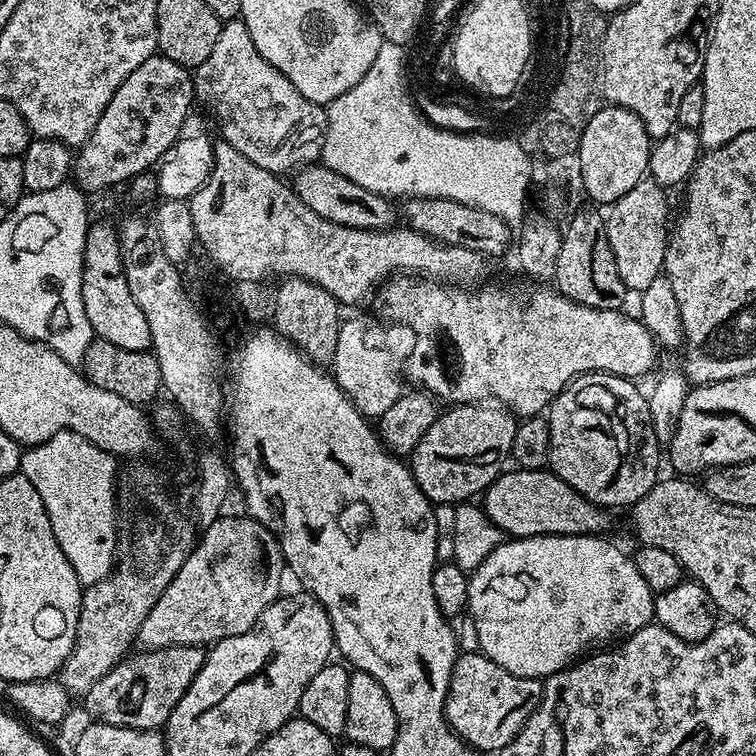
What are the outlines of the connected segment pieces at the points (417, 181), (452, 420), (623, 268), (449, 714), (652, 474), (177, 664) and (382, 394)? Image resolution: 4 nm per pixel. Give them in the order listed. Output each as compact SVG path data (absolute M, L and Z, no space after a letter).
M381 43L378 50L378 58L374 58L374 62L370 62L370 70L366 70L366 74L362 74L362 78L358 78L358 82L354 86L350 86L350 90L346 90L346 94L342 94L338 98L334 98L331 104L327 105L328 109L328 129L324 132L322 147L320 149L319 159L330 170L334 170L338 174L342 174L346 178L350 178L350 182L358 182L358 186L366 186L366 190L376 192L380 196L395 198L399 192L408 192L412 196L433 196L434 198L446 198L454 202L462 202L469 204L475 208L486 210L490 214L498 214L498 218L502 218L510 226L517 226L521 221L520 212L520 182L512 182L512 178L502 178L508 172L502 170L506 166L502 166L502 154L498 152L498 140L483 139L460 139L458 132L449 132L446 129L437 128L435 125L426 120L421 115L419 108L414 103L413 97L408 97L408 84L410 88L409 77L405 75L402 54L404 48L402 44Z
M487 403L458 404L444 411L413 449L410 467L426 499L436 506L455 506L479 497L495 482L511 457L518 420L513 413Z
M645 178L634 186L634 190L626 190L622 198L607 205L604 225L606 238L610 238L610 250L614 250L614 262L618 265L618 275L627 286L629 293L641 294L650 286L654 278L658 278L664 271L664 259L668 249L670 235L670 220L668 224L668 196L669 193L660 187L660 183L651 178Z
M479 650L457 655L448 693L444 699L444 717L452 731L477 753L499 753L522 730L528 715L535 712L544 692L543 683L536 678L510 674Z
M588 372L584 376L577 376L572 383L566 385L556 396L555 400L552 401L546 412L546 419L550 426L550 454L548 455L547 467L558 478L562 478L562 482L566 482L566 486L570 486L578 494L582 494L582 498L586 498L590 502L599 504L600 507L605 510L624 507L624 509L627 509L629 506L636 504L650 489L652 489L656 484L658 477L661 475L660 451L662 451L662 445L656 440L645 393L640 393L632 384L635 383L633 383L631 379L623 376L615 376L609 372Z
M172 644L157 652L137 651L124 657L102 678L94 682L86 694L88 708L97 721L123 728L163 729L168 715L178 706L182 694L202 670L206 655L203 647L194 644Z
M358 316L341 323L332 375L336 384L366 418L380 417L403 395L404 361L412 352L415 341L411 328L396 322L382 324L370 316Z

